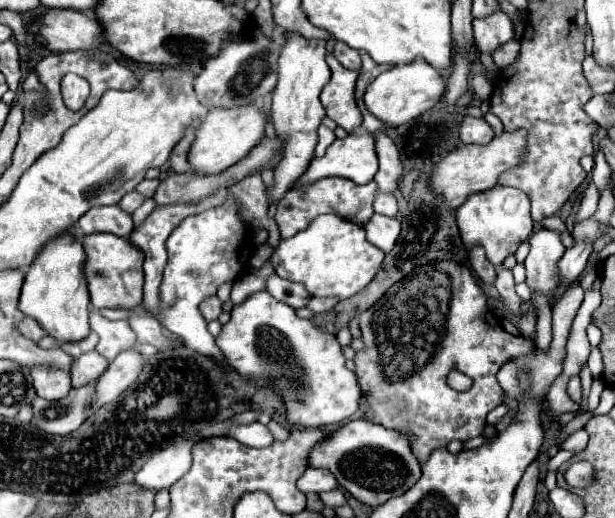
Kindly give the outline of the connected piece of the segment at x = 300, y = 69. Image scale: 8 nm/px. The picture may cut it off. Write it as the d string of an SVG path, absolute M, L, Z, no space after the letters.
M286 32L286 44L278 58L278 84L274 88L272 102L272 118L276 126L276 136L282 140L284 158L274 168L274 188L268 190L270 202L280 200L298 176L306 170L314 156L316 146L316 130L326 116L324 106L320 104L320 92L330 80L330 68L324 60L326 56L326 40L308 40L296 32Z

